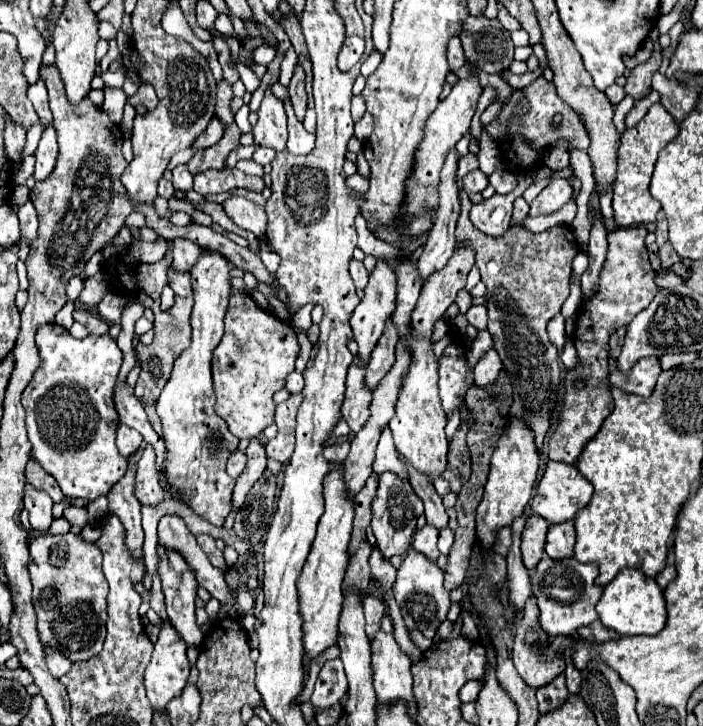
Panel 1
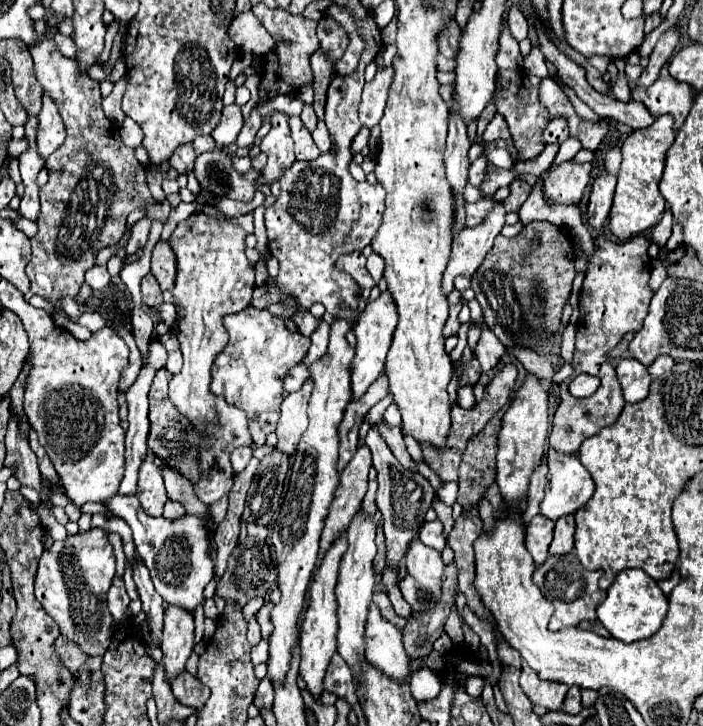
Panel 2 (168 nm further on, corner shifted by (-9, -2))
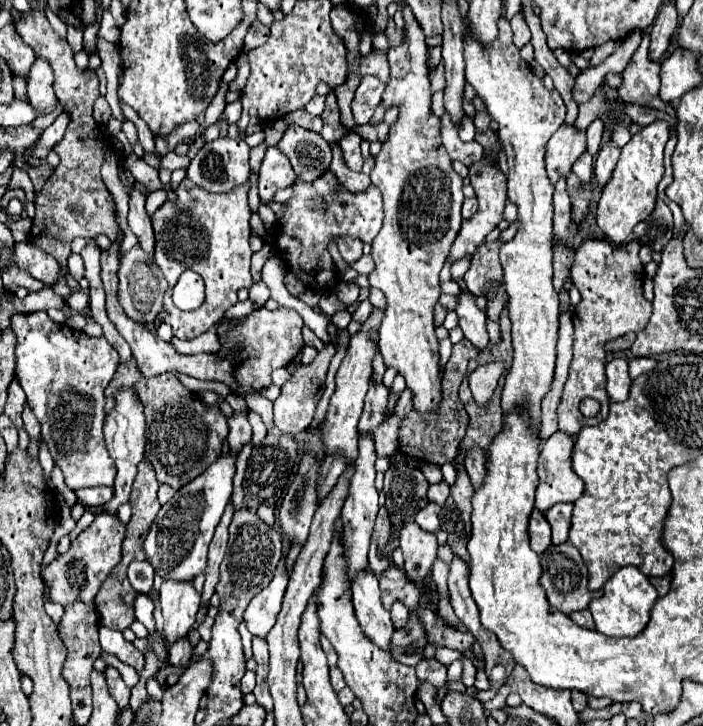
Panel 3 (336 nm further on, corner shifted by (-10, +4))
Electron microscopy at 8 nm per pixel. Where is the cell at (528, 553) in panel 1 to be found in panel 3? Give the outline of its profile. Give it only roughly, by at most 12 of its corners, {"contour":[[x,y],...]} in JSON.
{"contour":[[544,513],[530,515],[530,547],[540,555],[550,543]]}

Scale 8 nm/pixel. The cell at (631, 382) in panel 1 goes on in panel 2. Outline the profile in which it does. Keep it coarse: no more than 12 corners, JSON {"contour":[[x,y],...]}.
{"contour":[[621,359],[615,373],[627,403],[647,397],[651,377],[637,359]]}

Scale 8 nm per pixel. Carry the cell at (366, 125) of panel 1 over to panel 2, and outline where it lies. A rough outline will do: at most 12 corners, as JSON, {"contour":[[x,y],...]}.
{"contour":[[369,129],[361,131],[353,137],[351,151],[359,153],[369,143]]}

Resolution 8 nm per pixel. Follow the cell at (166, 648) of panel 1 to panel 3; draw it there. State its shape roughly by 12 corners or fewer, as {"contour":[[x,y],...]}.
{"contour":[[164,581],[160,605],[166,641],[196,623],[200,595],[192,583]]}

